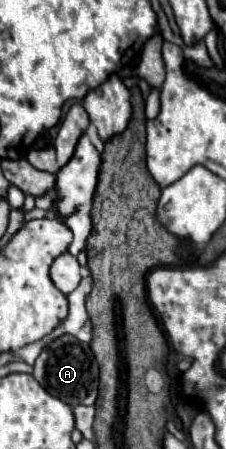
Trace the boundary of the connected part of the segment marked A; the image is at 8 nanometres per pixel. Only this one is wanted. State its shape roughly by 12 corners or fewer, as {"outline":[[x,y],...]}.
{"outline":[[72,335],[52,341],[34,363],[54,397],[96,405],[98,363]]}

